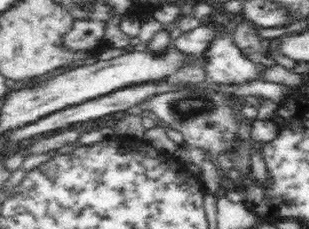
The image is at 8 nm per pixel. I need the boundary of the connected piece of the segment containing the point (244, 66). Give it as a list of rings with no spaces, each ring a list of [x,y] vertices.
[[[230,33],[219,37],[205,54],[207,54],[205,71],[208,80],[215,82],[217,87],[235,89],[243,83],[249,85],[267,79],[266,65],[246,58]]]

